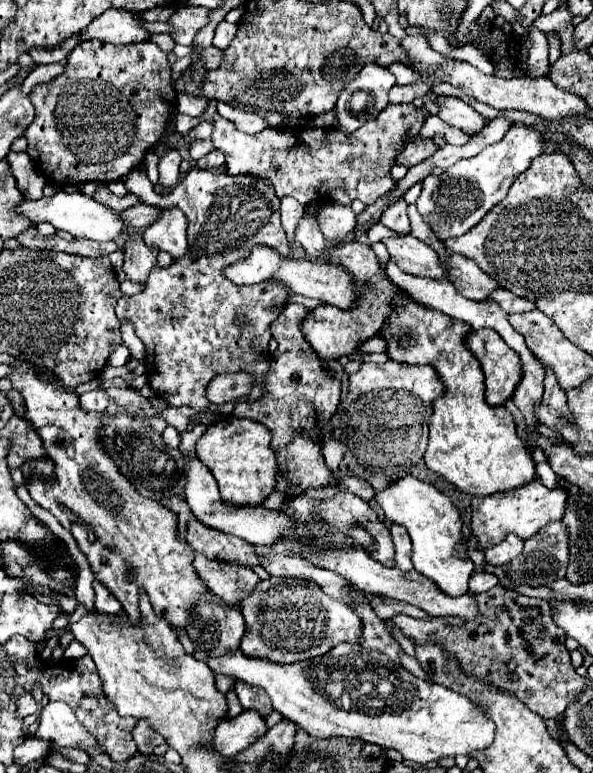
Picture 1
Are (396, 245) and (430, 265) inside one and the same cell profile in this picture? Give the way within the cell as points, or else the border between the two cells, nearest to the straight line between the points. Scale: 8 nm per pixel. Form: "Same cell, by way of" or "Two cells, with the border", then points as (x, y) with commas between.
Same cell, by way of (401, 252)

